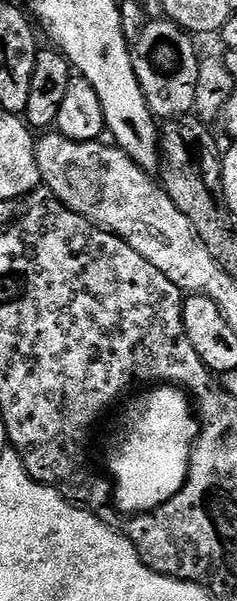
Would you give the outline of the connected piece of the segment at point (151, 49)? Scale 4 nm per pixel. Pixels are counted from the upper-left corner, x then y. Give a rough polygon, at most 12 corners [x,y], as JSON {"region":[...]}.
{"region":[[171,20],[131,43],[157,120],[192,114],[201,51]]}

